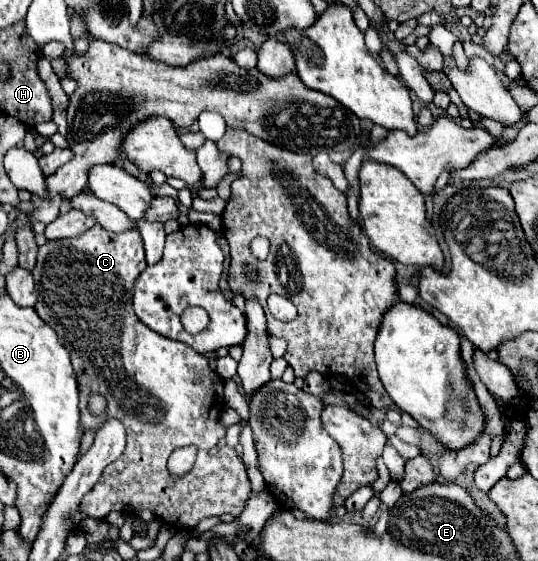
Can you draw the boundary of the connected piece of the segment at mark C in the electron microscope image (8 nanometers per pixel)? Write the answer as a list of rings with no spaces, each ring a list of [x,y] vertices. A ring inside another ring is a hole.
[[[96,224],[80,236],[66,240],[50,240],[40,246],[36,266],[32,270],[38,294],[34,310],[48,326],[54,328],[60,344],[66,346],[66,350],[70,352],[78,380],[80,408],[86,408],[90,392],[100,392],[108,400],[108,412],[104,418],[92,418],[88,410],[80,416],[80,432],[98,432],[106,418],[116,418],[124,424],[128,436],[126,452],[116,462],[104,468],[100,482],[96,482],[96,486],[84,496],[80,510],[84,510],[90,518],[102,520],[110,512],[134,514],[142,508],[148,508],[166,524],[174,528],[192,530],[202,518],[222,516],[228,512],[240,514],[250,494],[250,482],[244,464],[234,448],[222,444],[218,454],[210,454],[210,448],[222,442],[226,430],[218,424],[218,416],[210,416],[212,408],[224,392],[224,382],[208,366],[208,358],[194,352],[190,346],[184,346],[182,342],[172,342],[156,334],[154,330],[148,330],[148,326],[144,326],[144,322],[140,322],[132,310],[132,284],[144,268],[146,258],[142,238],[136,230],[116,234],[102,230]],[[190,444],[198,448],[196,464],[182,480],[176,480],[170,476],[166,460],[176,448]]]

